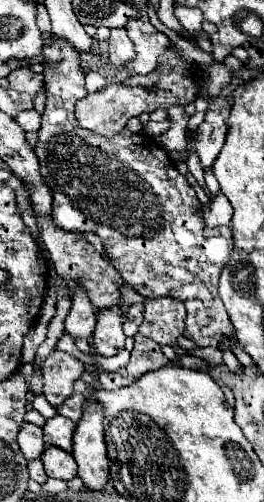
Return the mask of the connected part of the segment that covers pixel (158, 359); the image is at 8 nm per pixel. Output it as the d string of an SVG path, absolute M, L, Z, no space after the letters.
M137 333L129 365L121 367L115 373L99 373L99 381L101 381L103 389L125 387L125 385L131 385L133 381L137 381L147 371L157 371L157 369L165 367L167 363L169 363L169 359L161 353L159 345Z

